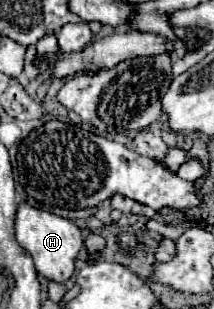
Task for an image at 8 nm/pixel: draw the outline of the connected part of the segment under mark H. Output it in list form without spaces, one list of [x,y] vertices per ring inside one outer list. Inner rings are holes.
[[[24,202],[18,206],[18,214],[16,214],[16,238],[18,244],[32,254],[36,270],[46,280],[64,284],[74,274],[74,264],[84,242],[82,242],[80,228],[72,220],[54,216],[52,212],[32,208]]]

